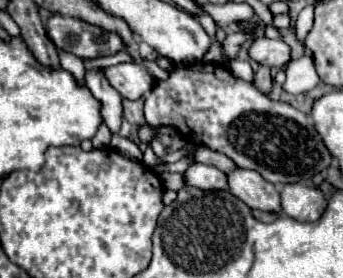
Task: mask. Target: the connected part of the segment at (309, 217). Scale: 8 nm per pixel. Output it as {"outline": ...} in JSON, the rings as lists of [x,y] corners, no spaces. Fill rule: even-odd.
{"outline":[[[285,184],[281,190],[281,206],[287,216],[299,222],[317,222],[327,208],[327,198],[319,188]]]}

